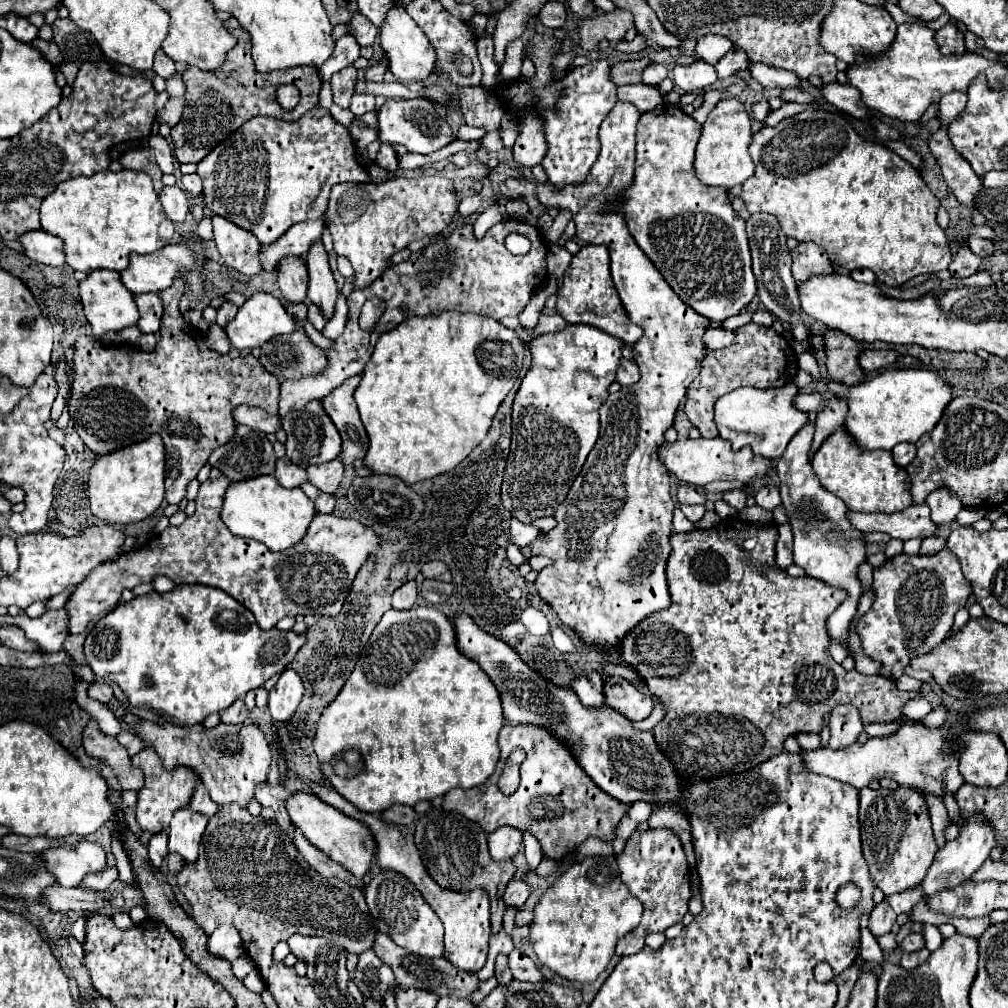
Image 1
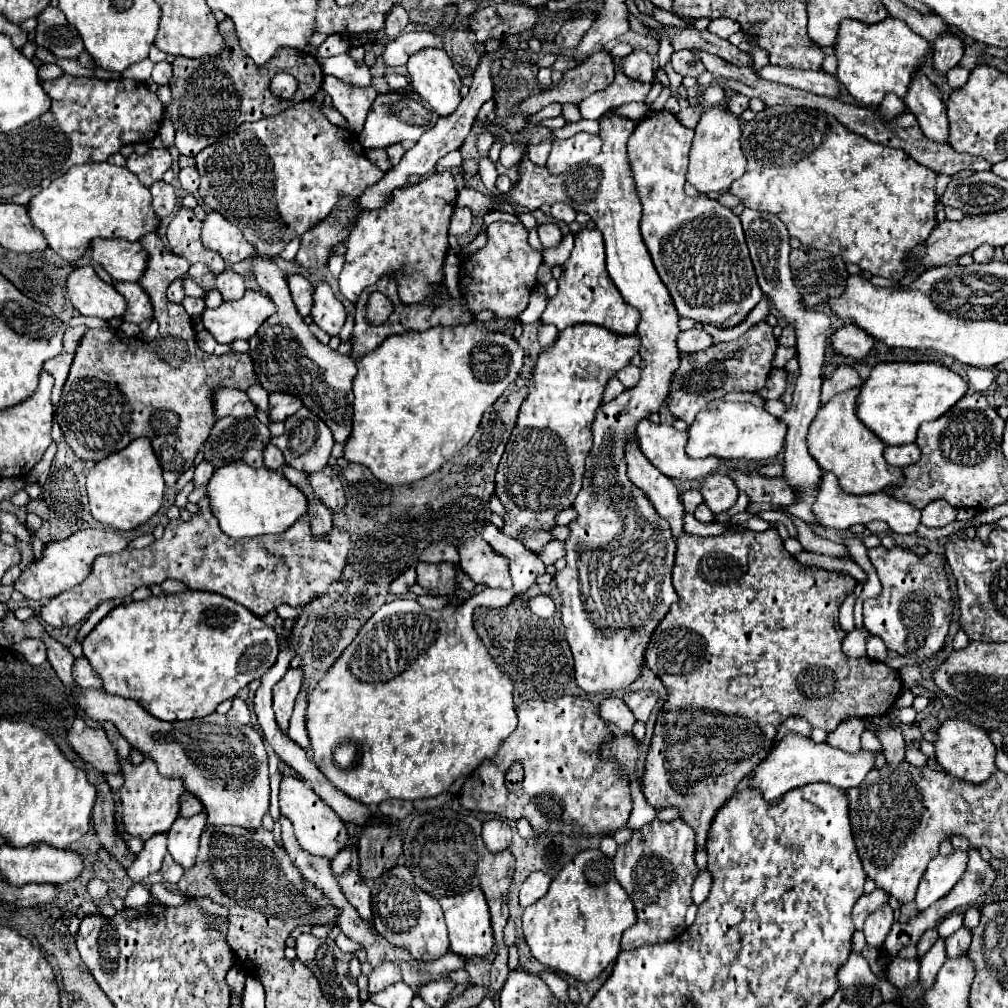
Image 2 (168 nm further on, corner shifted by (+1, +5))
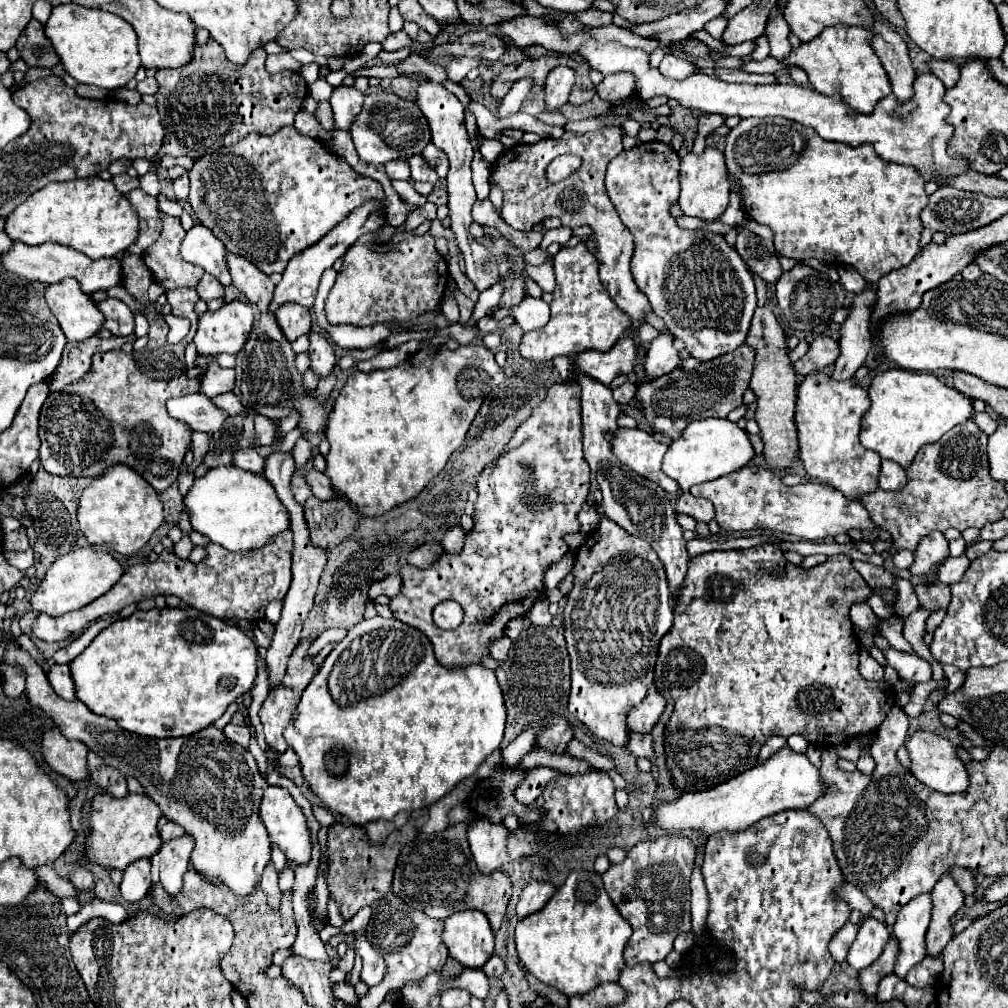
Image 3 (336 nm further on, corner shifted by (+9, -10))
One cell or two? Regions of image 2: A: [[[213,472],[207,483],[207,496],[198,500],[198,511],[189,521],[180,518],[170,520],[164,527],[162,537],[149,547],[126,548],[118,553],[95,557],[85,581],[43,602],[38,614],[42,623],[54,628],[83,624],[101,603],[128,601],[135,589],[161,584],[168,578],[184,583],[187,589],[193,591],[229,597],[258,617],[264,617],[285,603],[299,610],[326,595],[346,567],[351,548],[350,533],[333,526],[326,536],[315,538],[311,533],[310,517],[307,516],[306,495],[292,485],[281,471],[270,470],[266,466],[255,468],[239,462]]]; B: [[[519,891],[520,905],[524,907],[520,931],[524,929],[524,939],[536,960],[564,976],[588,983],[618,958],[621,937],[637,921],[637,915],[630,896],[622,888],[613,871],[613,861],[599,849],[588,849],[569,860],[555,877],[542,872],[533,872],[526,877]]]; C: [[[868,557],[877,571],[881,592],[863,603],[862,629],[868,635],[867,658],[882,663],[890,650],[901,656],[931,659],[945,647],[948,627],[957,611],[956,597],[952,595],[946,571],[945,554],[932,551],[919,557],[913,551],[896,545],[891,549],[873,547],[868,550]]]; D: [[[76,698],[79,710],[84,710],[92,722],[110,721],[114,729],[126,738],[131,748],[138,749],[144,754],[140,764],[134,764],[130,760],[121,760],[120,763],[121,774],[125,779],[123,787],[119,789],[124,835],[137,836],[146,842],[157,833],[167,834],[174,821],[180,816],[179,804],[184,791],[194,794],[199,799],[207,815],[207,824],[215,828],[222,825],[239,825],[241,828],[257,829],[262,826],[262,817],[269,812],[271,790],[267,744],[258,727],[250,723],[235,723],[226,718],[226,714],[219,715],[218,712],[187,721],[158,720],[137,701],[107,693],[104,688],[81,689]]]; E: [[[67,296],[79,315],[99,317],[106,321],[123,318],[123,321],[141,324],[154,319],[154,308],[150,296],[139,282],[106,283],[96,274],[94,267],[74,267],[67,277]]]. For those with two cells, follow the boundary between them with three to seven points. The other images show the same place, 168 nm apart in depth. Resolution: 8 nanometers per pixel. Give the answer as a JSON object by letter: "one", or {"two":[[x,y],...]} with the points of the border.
{"A":{"two":[[207,496],[218,526],[235,539],[277,535],[306,514]]},"B":{"two":[[551,878],[545,893],[524,908]]},"C":{"two":[[868,635],[874,634],[889,649]]},"D":{"two":[[144,755],[150,757],[156,769],[163,776],[180,779],[182,785],[187,790]]},"E":{"two":[[113,284],[126,303],[125,311],[122,314],[123,317]]}}

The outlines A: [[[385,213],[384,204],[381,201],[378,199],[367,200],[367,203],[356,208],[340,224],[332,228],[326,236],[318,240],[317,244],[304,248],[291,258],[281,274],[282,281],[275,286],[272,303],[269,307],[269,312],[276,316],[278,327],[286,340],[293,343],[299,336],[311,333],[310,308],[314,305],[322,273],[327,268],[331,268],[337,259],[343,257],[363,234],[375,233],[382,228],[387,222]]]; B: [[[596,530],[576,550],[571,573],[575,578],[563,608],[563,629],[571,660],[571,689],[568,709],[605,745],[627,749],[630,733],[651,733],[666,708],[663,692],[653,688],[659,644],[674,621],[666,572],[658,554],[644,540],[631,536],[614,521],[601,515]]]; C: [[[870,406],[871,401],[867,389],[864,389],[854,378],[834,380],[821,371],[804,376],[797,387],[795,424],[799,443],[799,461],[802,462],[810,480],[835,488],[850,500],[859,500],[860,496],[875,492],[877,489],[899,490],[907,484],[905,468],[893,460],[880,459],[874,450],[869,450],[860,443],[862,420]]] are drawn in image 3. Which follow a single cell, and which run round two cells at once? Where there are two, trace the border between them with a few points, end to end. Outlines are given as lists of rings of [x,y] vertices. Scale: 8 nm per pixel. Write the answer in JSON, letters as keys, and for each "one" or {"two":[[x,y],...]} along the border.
{"A":{"two":[[309,309],[299,303],[287,302],[273,313]]},"B":{"two":[[652,688],[627,715],[625,722],[630,732]]},"C":{"two":[[881,459],[877,475],[877,486],[879,488]]}}

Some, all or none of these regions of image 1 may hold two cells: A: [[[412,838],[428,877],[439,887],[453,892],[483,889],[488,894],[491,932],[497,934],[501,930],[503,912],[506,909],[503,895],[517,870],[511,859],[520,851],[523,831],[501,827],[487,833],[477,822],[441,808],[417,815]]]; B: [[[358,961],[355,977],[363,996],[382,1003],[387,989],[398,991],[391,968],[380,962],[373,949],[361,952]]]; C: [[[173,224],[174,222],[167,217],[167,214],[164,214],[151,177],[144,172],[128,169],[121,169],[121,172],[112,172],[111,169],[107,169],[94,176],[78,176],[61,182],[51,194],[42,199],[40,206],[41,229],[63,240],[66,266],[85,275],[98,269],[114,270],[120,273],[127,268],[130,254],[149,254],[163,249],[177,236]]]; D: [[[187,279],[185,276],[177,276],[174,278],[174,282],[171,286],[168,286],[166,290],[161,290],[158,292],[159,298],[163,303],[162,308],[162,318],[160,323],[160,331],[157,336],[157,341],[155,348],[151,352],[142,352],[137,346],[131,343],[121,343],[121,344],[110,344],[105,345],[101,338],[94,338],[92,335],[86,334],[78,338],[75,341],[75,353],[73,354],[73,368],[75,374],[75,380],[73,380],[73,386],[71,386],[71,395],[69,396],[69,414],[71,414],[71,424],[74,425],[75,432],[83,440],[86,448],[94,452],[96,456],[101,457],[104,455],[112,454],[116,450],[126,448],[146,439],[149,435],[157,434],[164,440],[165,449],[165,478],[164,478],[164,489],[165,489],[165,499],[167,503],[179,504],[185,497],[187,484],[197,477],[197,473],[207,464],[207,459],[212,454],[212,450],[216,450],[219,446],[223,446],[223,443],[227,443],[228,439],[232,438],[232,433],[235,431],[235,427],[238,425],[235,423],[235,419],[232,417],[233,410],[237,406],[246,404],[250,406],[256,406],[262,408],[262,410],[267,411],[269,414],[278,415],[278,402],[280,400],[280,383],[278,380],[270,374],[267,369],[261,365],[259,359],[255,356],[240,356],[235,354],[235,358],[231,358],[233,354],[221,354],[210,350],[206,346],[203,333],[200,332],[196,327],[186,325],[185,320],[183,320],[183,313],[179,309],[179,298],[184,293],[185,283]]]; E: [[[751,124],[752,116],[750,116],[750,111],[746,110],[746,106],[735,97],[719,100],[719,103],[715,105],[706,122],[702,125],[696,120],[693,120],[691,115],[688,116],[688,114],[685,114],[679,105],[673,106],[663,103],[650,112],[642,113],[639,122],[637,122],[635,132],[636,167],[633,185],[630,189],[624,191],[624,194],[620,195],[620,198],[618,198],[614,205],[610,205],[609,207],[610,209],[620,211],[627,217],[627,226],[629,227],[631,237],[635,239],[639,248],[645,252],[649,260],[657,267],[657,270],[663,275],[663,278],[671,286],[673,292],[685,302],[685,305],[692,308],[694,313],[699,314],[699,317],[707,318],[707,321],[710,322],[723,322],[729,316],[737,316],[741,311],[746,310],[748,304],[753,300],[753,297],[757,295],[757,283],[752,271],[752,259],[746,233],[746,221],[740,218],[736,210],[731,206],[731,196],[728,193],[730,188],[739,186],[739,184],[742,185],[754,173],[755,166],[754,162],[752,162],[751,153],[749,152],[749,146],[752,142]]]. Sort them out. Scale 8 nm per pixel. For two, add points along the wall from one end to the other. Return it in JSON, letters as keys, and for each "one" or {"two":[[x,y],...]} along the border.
{"A":{"two":[[488,833],[486,838],[488,853],[496,861],[510,859]]},"B":"one","C":"one","D":"one","E":{"two":[[702,125],[693,156],[694,174],[703,184],[719,186],[728,190]]}}

